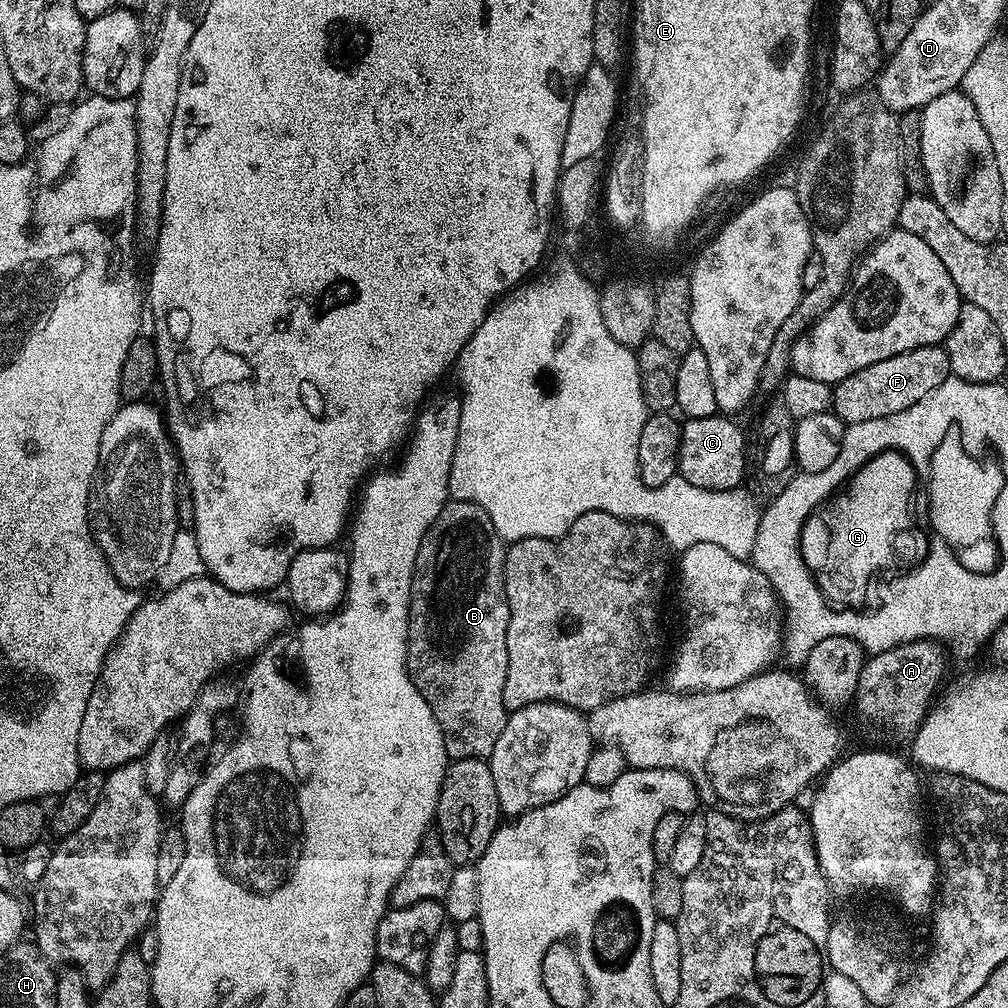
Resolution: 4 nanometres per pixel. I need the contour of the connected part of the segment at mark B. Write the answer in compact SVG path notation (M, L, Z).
M449 499L424 536L424 540L420 544L420 553L416 556L416 571L412 578L412 597L408 611L408 677L414 682L414 686L422 694L422 698L426 698L426 702L442 730L444 745L452 760L465 760L466 758L482 760L491 756L494 742L498 742L498 734L502 734L510 715L508 709L504 707L502 698L502 690L506 686L506 666L508 665L506 630L510 626L510 606L508 605L508 595L504 589L505 551L505 541L501 540L499 534L494 530L486 510L482 510L480 504Z

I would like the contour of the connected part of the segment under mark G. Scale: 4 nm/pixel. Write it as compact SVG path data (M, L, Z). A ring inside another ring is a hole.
M896 442L896 444L888 444L888 447L880 448L879 451L873 452L868 456L866 460L862 460L860 465L852 468L851 472L848 472L844 476L844 480L836 482L822 498L818 498L810 508L808 512L804 514L802 522L800 522L800 528L798 528L798 534L796 534L796 552L802 560L802 564L808 564L808 570L812 572L814 580L820 584L820 590L822 590L822 596L828 600L832 598L832 614L848 614L848 604L850 606L856 606L856 616L860 618L872 618L876 614L880 614L882 610L886 610L886 596L892 594L892 588L896 586L902 586L902 582L910 576L916 576L916 574L922 574L926 578L926 572L924 568L920 570L920 556L924 554L924 538L932 534L932 530L936 528L934 524L934 518L932 518L932 500L920 500L920 490L916 492L910 492L912 488L912 468L910 468L910 446L902 446Z

